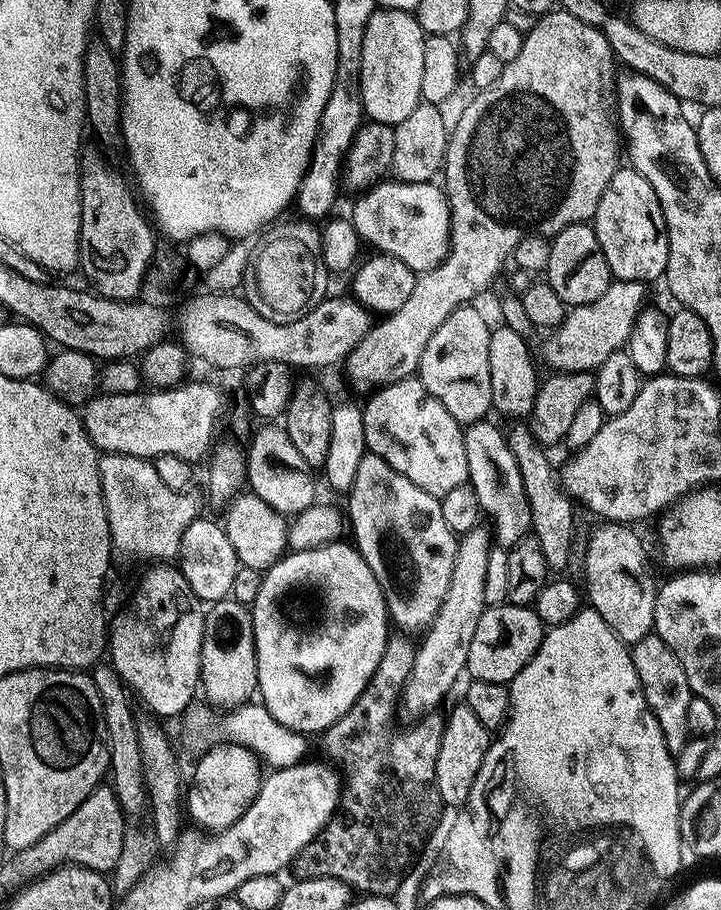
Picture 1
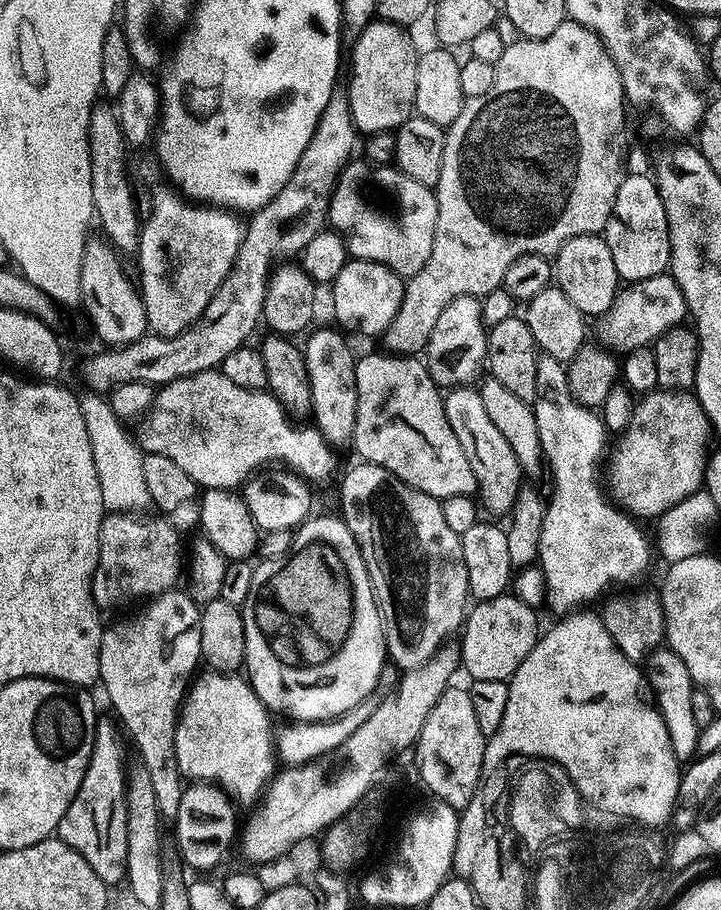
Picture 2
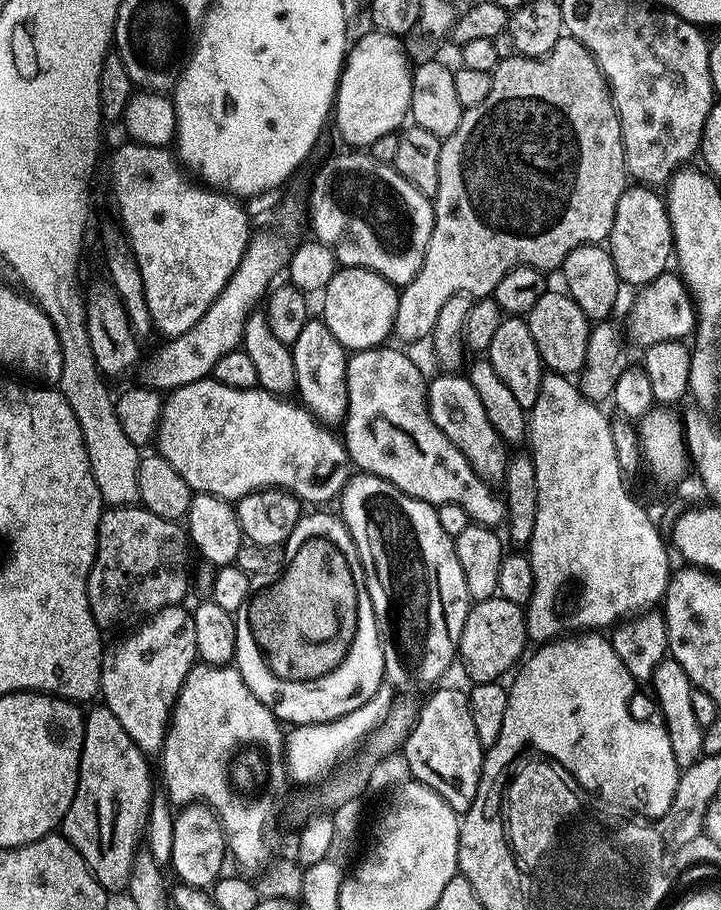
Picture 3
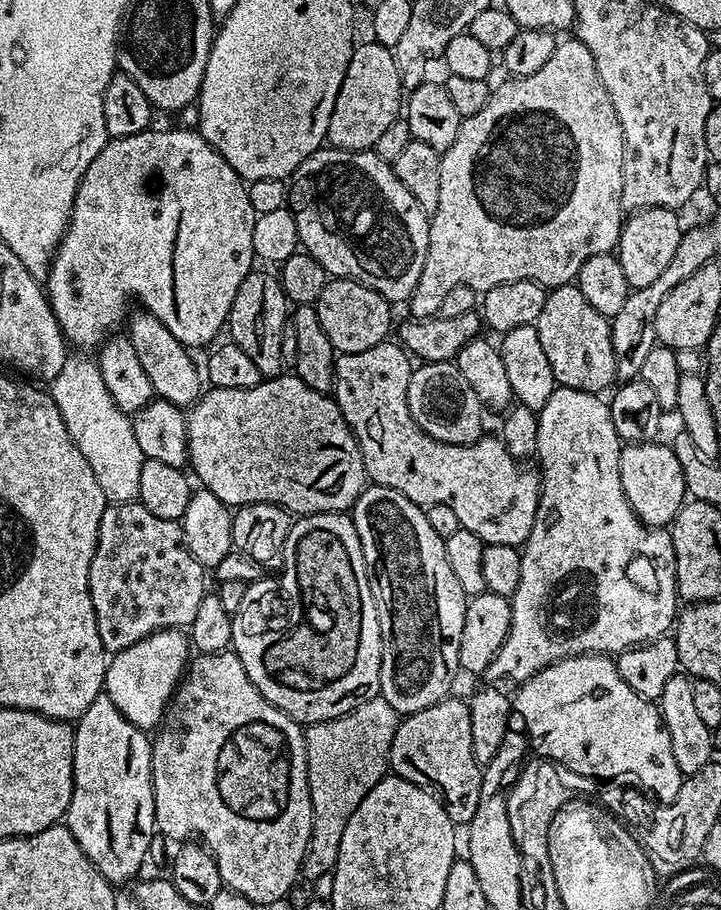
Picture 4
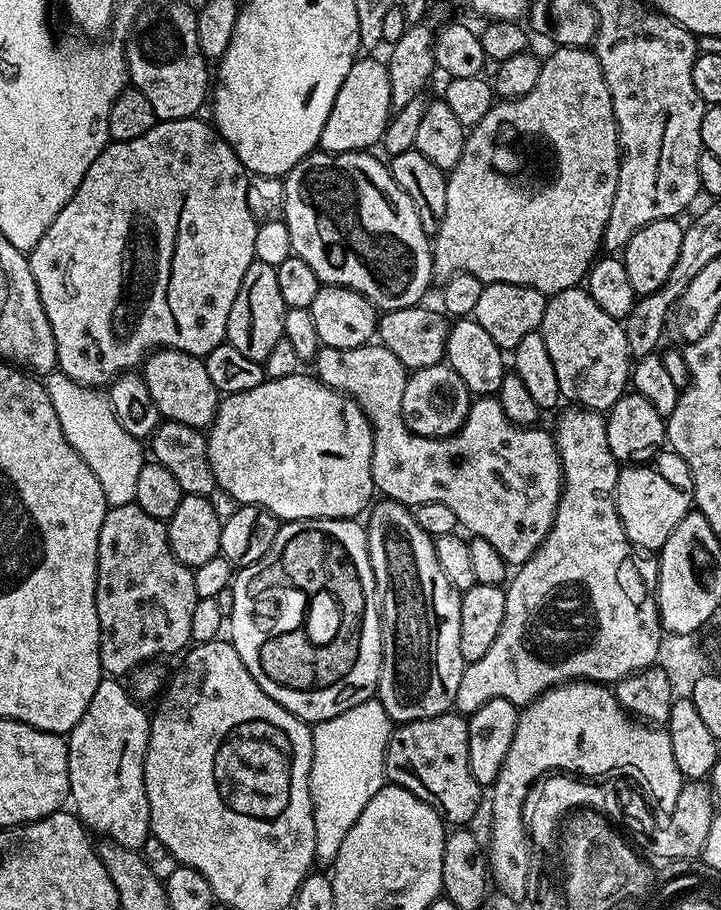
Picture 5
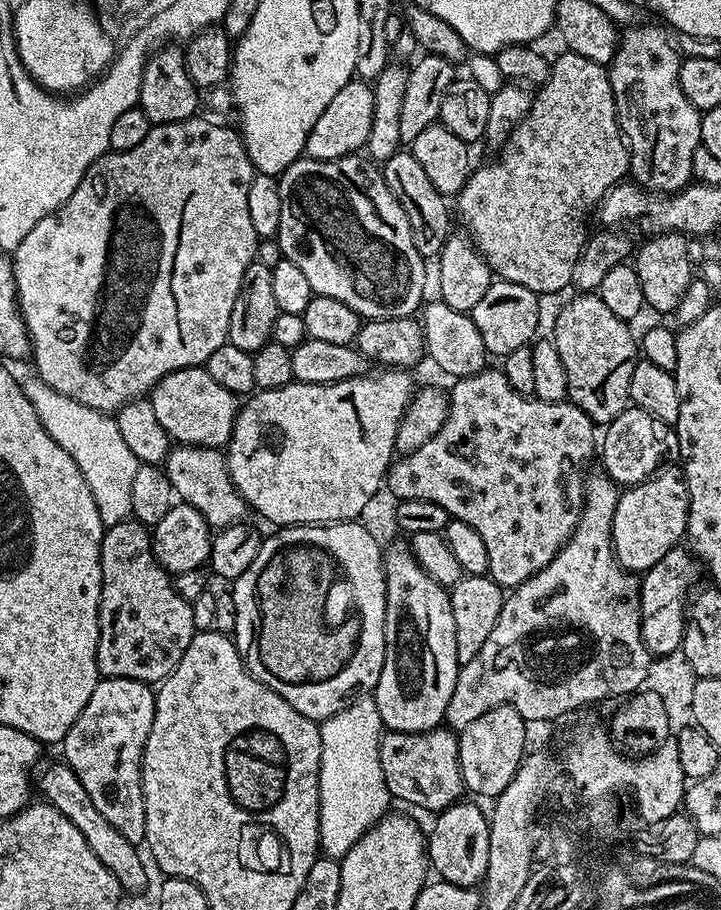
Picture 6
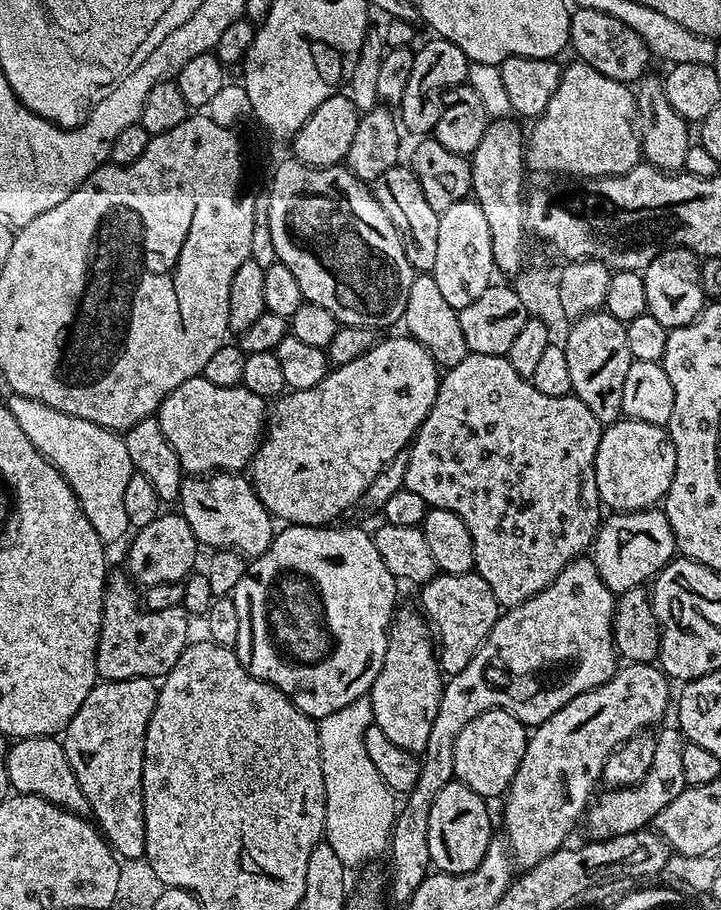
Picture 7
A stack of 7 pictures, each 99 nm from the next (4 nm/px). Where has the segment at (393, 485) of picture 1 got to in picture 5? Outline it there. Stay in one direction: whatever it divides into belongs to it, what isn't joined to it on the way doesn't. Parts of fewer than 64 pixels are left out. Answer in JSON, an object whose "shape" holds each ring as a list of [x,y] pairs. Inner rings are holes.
{"shape":[[[384,498],[379,502],[380,505],[377,503],[367,513],[369,516],[368,520],[366,519],[368,557],[376,579],[384,634],[384,657],[380,667],[378,699],[393,722],[434,718],[455,705],[458,682],[462,682],[462,674],[466,667],[460,649],[462,593],[452,585],[450,578],[446,578],[442,565],[438,563],[434,554],[435,539],[428,536],[426,530],[422,530],[422,526],[418,526],[415,515],[405,505],[397,504],[394,500]]]}

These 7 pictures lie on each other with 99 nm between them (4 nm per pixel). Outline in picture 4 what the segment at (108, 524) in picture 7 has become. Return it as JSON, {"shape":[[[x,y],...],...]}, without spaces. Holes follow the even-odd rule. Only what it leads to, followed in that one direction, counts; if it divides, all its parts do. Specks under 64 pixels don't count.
{"shape":[[[70,354],[62,370],[58,370],[50,382],[50,391],[78,450],[82,450],[82,458],[90,462],[90,470],[94,470],[94,478],[98,478],[105,501],[108,504],[139,501],[138,485],[146,459],[145,445],[134,438],[129,413],[120,409],[106,390],[97,361],[92,356]]]}

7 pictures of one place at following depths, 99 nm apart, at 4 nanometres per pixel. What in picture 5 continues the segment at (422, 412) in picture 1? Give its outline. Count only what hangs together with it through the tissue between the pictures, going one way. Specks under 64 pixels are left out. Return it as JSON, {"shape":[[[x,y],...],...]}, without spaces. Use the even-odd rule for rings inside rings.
{"shape":[[[369,342],[357,348],[321,347],[320,351],[316,354],[314,367],[316,367],[314,369],[316,379],[322,381],[328,388],[334,388],[338,392],[343,392],[344,395],[351,398],[366,414],[366,418],[372,427],[372,437],[374,438],[372,483],[375,491],[381,497],[394,500],[397,504],[405,506],[415,506],[425,504],[426,502],[442,502],[442,506],[446,506],[453,512],[457,525],[461,529],[465,528],[465,530],[463,529],[465,533],[486,538],[486,542],[490,542],[494,546],[494,550],[498,550],[498,554],[502,554],[502,558],[509,566],[525,564],[538,550],[538,546],[542,546],[542,542],[554,522],[554,514],[560,501],[560,491],[564,489],[564,471],[560,465],[560,452],[556,449],[556,437],[551,431],[543,432],[543,427],[540,426],[519,428],[514,422],[510,422],[510,418],[506,416],[506,410],[502,410],[499,399],[495,395],[491,395],[473,399],[464,425],[450,436],[422,437],[416,433],[412,433],[407,428],[406,422],[403,421],[402,414],[402,396],[410,375],[409,369],[404,368],[402,362],[398,362],[398,358],[394,358],[394,354],[390,354],[390,350],[386,350],[384,345],[379,342]]]}

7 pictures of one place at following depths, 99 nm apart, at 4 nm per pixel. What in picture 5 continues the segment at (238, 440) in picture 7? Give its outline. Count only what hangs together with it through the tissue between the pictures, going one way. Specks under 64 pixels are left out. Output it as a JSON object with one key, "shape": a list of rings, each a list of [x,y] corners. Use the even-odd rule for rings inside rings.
{"shape":[[[154,351],[143,361],[142,377],[149,387],[150,397],[165,421],[185,423],[186,426],[204,430],[216,416],[222,396],[216,391],[210,374],[206,374],[203,359],[198,356],[157,356]]]}

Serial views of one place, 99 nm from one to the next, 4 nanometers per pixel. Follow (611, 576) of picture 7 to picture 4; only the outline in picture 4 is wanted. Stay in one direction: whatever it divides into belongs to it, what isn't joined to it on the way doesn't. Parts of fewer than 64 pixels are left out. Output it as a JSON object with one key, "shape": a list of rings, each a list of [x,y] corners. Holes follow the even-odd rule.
{"shape":[[[632,442],[620,449],[618,470],[622,478],[622,490],[634,510],[634,514],[650,528],[671,525],[678,510],[686,503],[686,489],[682,483],[684,474],[680,460],[671,447],[649,442]]]}

